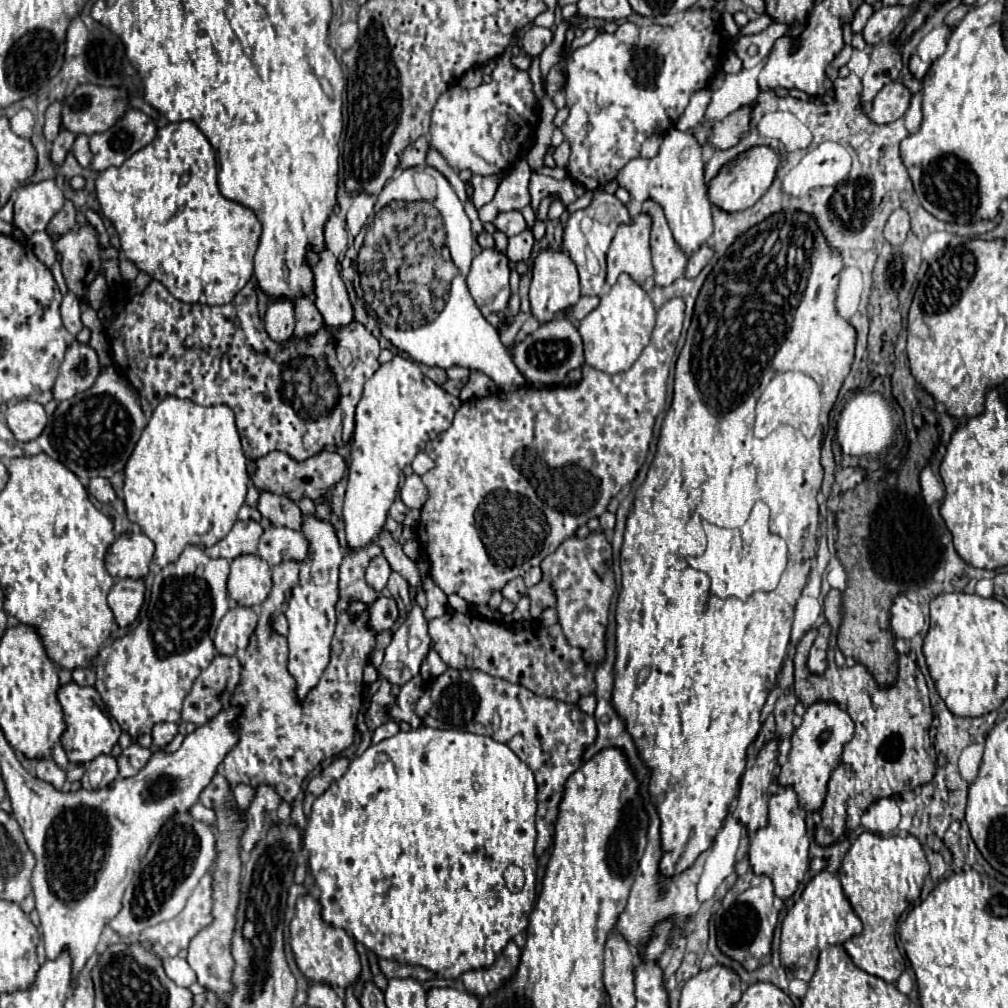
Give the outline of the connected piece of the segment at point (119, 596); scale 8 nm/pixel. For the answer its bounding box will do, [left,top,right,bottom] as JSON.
[108,579,146,627]

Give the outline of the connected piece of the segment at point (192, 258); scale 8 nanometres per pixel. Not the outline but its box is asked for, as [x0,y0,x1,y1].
[96,121,260,305]

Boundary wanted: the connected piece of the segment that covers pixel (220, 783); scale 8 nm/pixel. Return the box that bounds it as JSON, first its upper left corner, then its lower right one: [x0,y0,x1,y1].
[188,773,246,995]

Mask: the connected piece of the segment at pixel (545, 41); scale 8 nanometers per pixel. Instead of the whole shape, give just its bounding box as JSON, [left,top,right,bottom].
[522,27,552,57]

